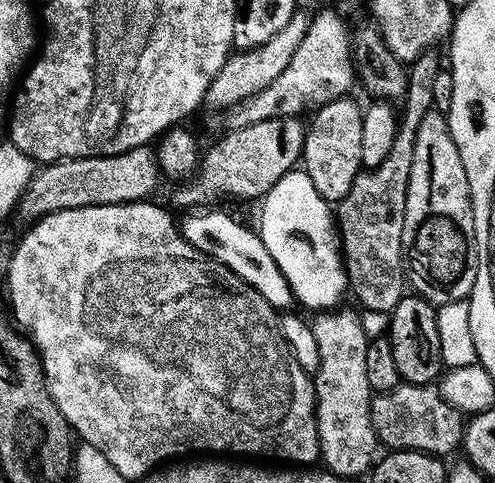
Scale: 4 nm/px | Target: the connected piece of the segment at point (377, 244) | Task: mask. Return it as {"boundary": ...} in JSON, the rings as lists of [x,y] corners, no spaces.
{"boundary":[[[435,49],[426,50],[410,63],[408,71],[408,87],[402,99],[404,114],[399,115],[394,144],[390,144],[390,152],[382,164],[361,169],[352,184],[350,192],[339,202],[334,210],[334,222],[338,227],[338,241],[344,259],[344,273],[348,275],[350,294],[353,294],[364,310],[373,310],[388,314],[396,307],[398,300],[406,293],[406,259],[402,244],[402,224],[406,208],[406,192],[410,180],[410,164],[414,164],[414,136],[418,132],[418,124],[422,124],[422,116],[426,116],[434,107],[434,76],[442,69],[442,62]]]}

